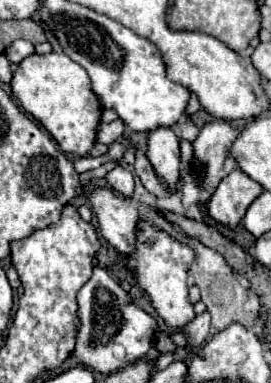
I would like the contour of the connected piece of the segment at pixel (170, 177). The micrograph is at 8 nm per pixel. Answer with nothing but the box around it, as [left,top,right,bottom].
[147,127,179,189]

